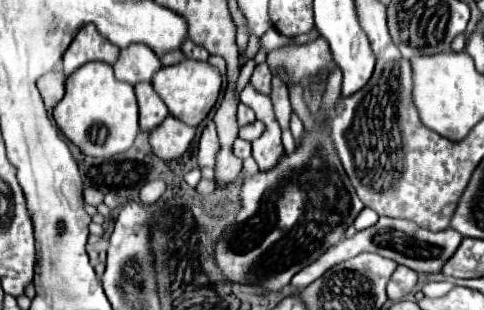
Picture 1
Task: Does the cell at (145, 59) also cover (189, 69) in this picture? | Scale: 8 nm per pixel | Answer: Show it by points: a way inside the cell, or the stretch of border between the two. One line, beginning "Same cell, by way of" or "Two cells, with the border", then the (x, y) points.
Two cells, with the border (151, 83), (154, 74), (156, 74), (156, 72), (158, 72), (158, 70), (160, 70), (160, 68), (162, 68), (163, 66)

